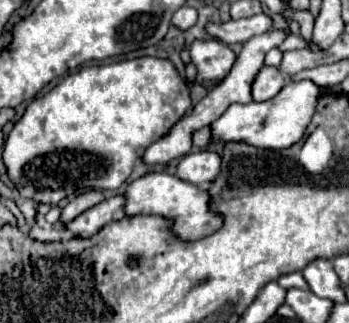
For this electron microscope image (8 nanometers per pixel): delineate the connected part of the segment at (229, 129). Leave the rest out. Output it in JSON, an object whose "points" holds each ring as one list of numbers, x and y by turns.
{"points":[[300,80,300,82,288,82,280,90,280,94,272,100,250,102,250,104,232,104,216,122,212,122,214,142,234,140,234,142,246,142,246,144,258,146,258,148,272,148,272,150,290,148,304,136,304,132,316,112,320,92,322,92,320,86,316,86,312,80]]}

